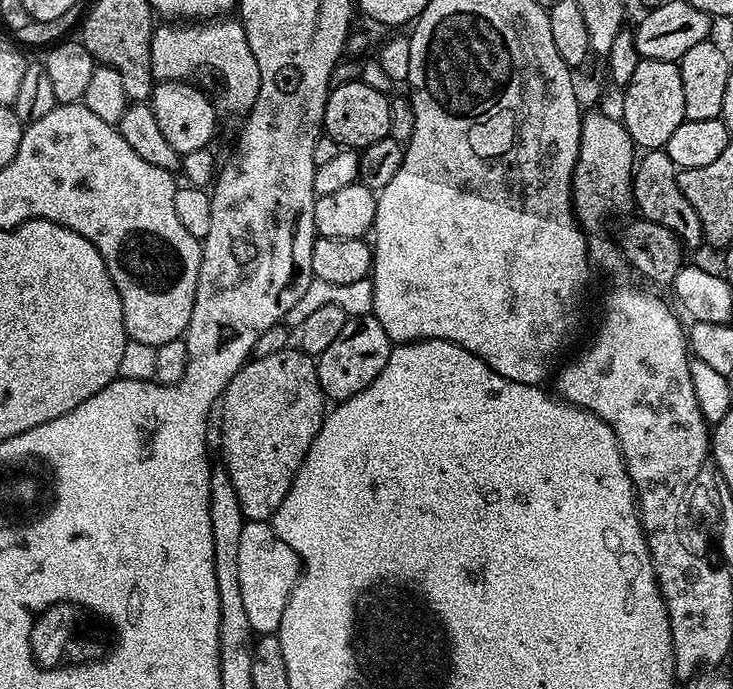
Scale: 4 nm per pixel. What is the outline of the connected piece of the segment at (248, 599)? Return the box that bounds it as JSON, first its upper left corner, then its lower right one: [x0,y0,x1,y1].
[237,521,303,636]

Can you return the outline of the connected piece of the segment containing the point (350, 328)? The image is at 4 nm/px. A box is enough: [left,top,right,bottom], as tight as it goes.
[315,315,393,402]

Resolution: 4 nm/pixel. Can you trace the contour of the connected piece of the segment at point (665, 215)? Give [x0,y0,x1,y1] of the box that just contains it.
[632,150,705,249]

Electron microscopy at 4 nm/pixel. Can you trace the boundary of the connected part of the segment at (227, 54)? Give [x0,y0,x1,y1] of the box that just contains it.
[150,18,260,114]

